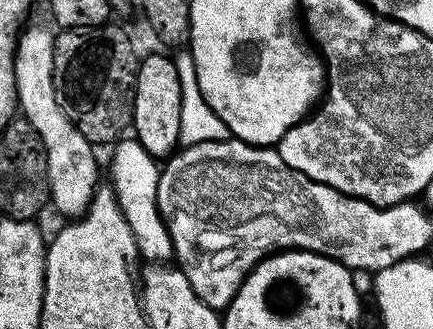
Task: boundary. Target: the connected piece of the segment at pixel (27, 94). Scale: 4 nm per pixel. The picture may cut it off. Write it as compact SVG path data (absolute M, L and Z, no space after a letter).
M32 28L19 37L16 46L16 96L18 108L23 119L30 122L38 130L44 143L46 152L46 166L48 167L48 194L51 207L56 207L64 218L78 218L84 214L92 203L96 184L96 152L97 149L70 122L67 111L58 102L52 71L54 70L54 50L52 49L53 33L44 28Z

